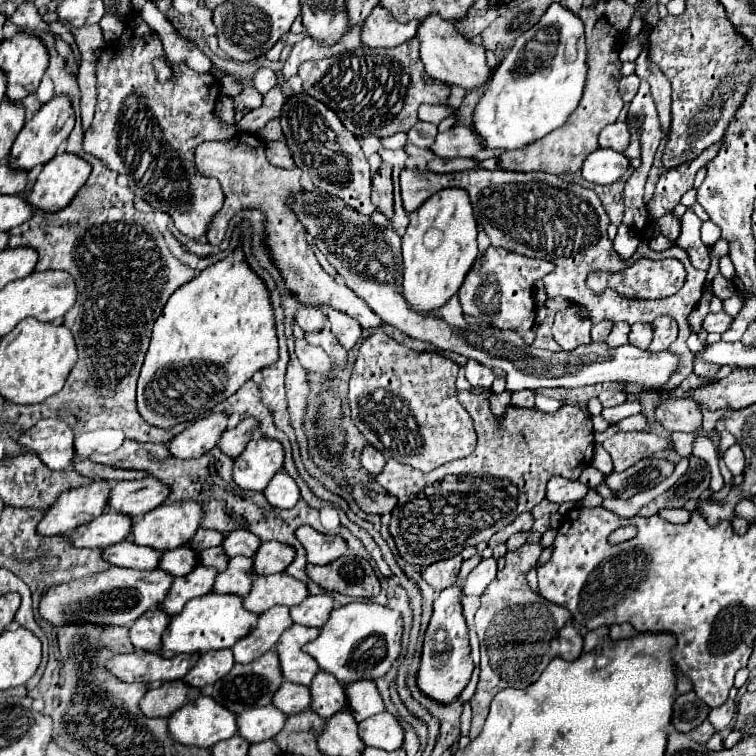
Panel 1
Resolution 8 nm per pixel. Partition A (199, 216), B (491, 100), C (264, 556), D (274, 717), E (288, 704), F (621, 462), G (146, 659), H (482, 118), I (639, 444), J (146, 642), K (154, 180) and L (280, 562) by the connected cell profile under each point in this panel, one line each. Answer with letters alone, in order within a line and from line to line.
A K
B H
C L
D
E
F I
G
J

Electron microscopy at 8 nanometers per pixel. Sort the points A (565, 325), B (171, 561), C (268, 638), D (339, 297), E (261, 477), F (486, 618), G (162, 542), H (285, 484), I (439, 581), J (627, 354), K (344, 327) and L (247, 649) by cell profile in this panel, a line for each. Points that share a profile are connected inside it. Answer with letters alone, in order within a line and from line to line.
A
B
C L
D
E
F
G
H
I
J
K

